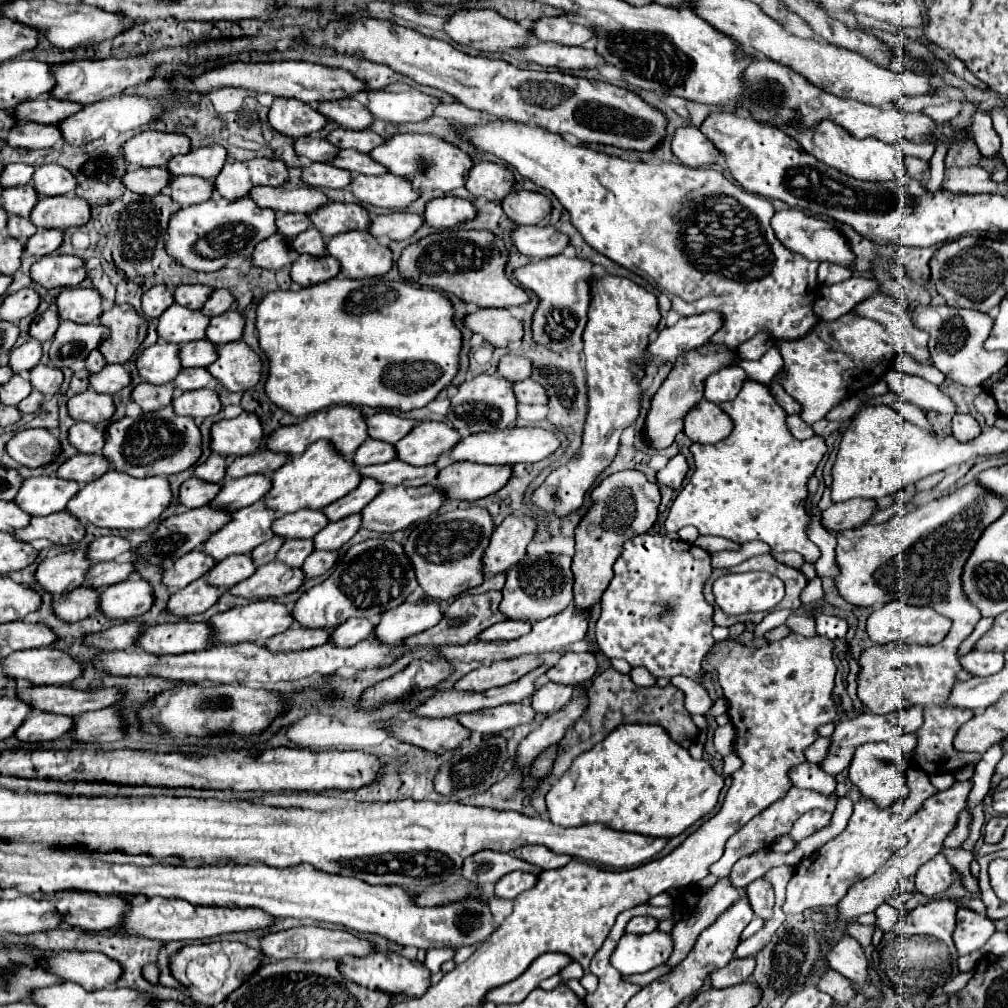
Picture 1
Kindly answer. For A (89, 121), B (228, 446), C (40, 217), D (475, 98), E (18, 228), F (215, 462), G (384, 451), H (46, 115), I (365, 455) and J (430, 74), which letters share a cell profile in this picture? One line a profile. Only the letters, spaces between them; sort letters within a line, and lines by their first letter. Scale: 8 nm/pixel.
A
B
C
D J
E
F
G I
H

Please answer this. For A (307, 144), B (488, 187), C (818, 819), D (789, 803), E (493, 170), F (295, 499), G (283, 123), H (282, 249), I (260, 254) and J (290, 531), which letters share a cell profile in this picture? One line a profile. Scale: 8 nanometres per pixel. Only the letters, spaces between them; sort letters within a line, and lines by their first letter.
A
B E
C
D
F
G
H I
J

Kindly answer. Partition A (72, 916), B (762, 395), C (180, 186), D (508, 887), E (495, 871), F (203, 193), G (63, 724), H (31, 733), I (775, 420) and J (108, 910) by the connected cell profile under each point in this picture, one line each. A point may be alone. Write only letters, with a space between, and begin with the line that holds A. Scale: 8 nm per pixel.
A J
B I
C F
D
E
G H

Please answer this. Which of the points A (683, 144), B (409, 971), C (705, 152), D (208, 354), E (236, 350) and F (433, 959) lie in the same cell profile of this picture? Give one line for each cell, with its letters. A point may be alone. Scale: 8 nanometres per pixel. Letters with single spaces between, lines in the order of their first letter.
A C
B
D
E
F

